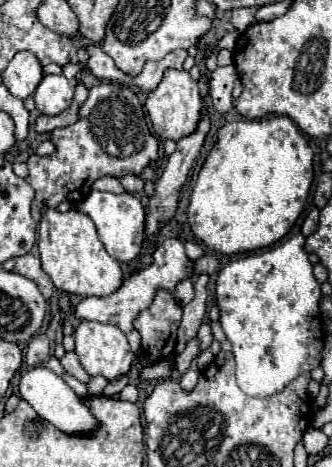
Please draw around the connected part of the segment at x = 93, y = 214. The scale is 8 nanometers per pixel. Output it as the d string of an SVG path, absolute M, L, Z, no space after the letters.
M92 190L80 204L78 210L92 218L98 230L98 238L106 246L106 252L118 260L118 262L134 262L142 252L144 242L144 206L142 202L132 196L130 192L124 194L110 194L110 192L98 192Z

